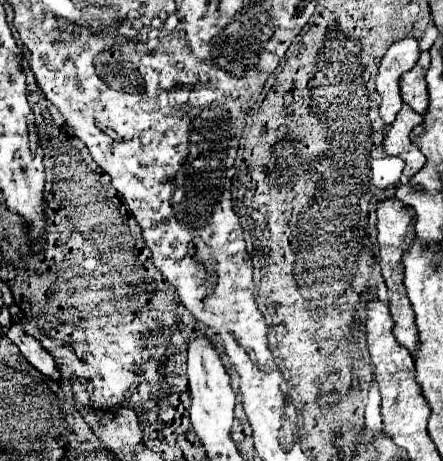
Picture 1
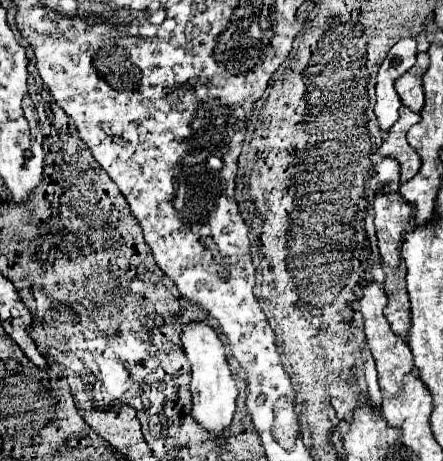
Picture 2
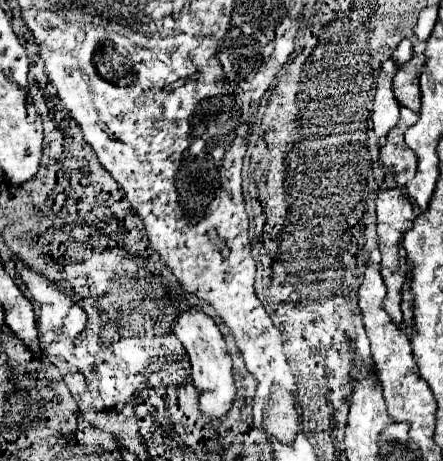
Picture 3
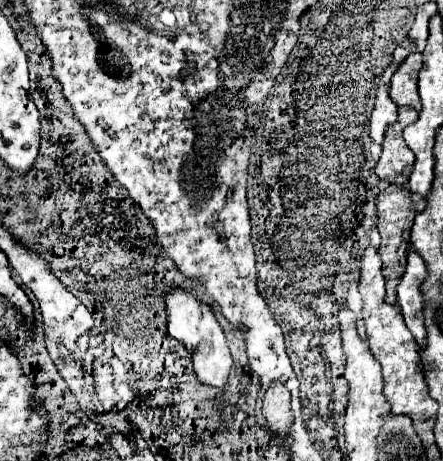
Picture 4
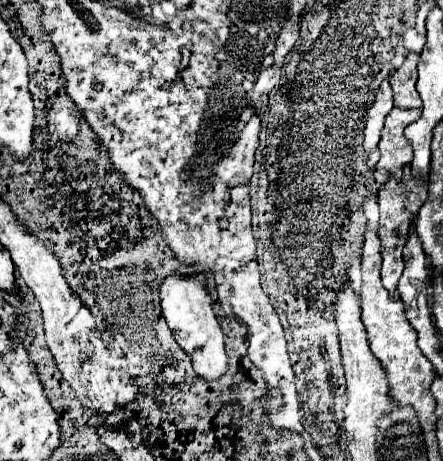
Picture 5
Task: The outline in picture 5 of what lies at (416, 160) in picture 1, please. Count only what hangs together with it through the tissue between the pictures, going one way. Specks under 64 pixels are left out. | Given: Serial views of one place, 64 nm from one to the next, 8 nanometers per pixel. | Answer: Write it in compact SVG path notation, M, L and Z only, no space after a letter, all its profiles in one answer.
M394 108L386 116L382 138L378 144L380 150L380 160L374 170L374 178L378 184L388 182L390 178L400 180L404 166L412 162L412 146L404 138L404 128L414 122L420 116L420 110L404 110L404 108Z

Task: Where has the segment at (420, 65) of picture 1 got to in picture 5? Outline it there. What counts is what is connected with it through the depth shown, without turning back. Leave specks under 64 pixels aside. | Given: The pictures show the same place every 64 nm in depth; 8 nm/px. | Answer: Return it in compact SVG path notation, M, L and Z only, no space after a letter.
M410 52L406 56L404 64L398 70L394 70L394 74L390 78L390 84L392 84L392 90L394 90L394 104L400 106L400 108L422 108L420 96L416 92L418 60L420 60L420 54Z

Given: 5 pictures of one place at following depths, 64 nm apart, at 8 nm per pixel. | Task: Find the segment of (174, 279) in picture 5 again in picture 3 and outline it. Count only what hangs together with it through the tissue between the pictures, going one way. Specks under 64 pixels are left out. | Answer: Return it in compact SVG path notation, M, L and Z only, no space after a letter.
M196 310L184 312L174 322L172 330L188 352L188 358L192 364L192 382L200 394L198 396L200 412L212 420L224 418L236 398L236 386L234 386L234 376L232 376L232 360L226 350L226 342L222 338L222 332L218 330L216 322L210 316L196 312Z

